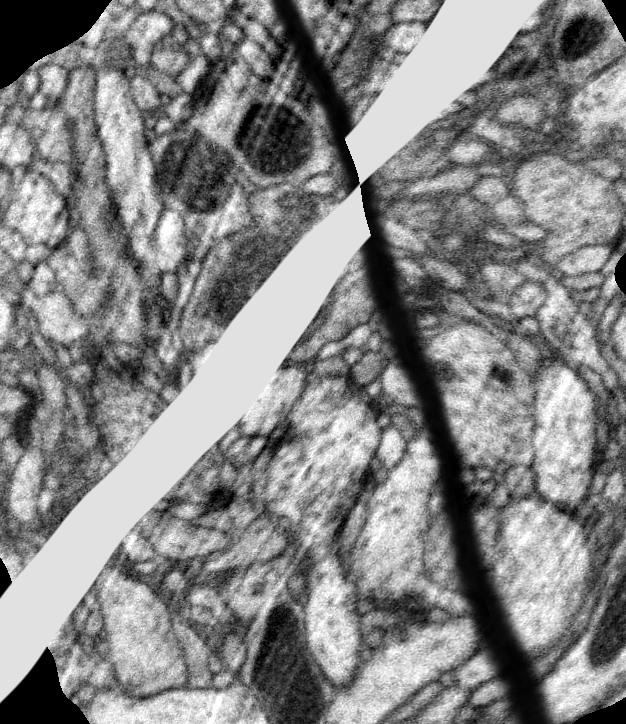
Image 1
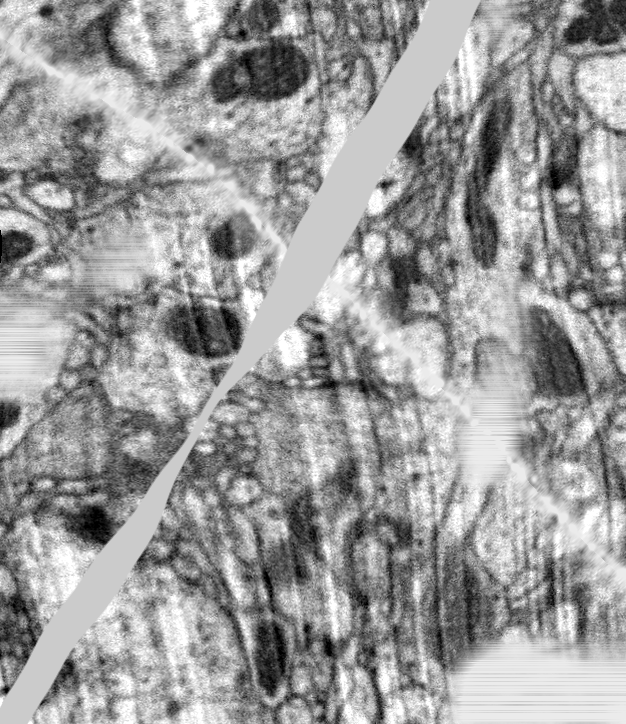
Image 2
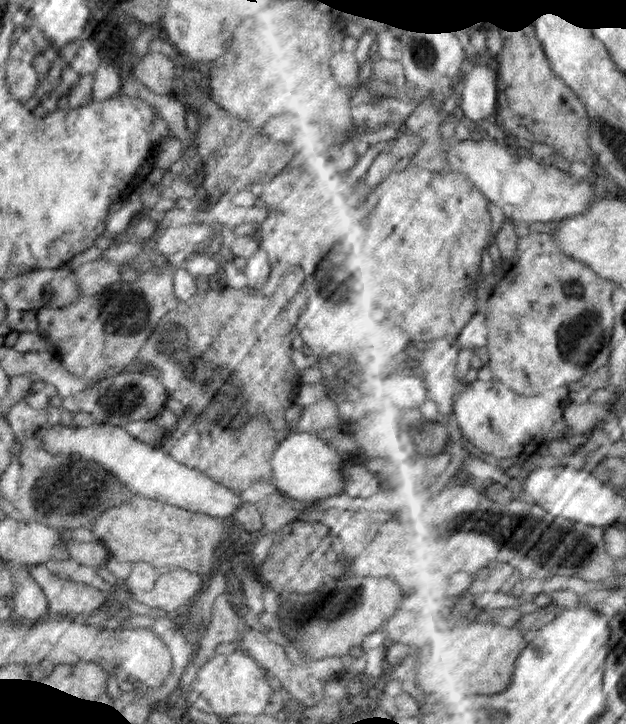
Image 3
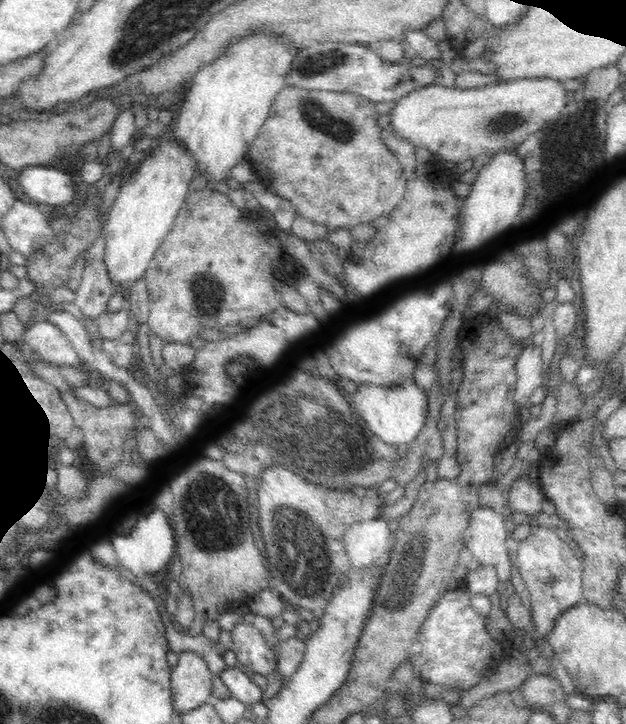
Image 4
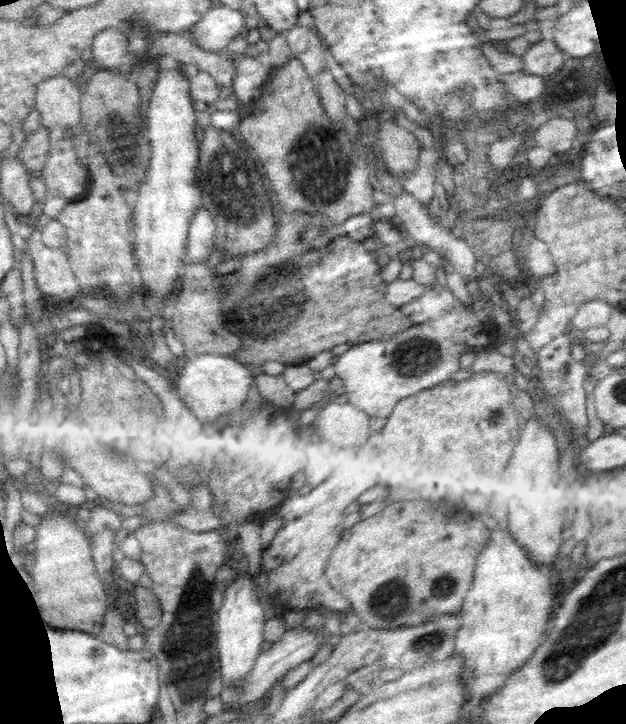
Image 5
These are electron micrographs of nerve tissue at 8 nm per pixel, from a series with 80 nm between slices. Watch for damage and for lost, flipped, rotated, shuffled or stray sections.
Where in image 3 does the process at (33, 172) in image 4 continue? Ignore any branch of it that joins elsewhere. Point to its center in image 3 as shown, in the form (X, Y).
(479, 97)

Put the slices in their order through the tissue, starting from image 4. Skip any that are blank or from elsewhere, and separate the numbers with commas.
4, 1, 5, 3, 2

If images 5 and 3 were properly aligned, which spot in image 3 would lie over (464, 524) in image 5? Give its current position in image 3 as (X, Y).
(517, 262)

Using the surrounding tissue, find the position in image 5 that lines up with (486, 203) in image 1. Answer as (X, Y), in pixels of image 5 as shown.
(527, 236)

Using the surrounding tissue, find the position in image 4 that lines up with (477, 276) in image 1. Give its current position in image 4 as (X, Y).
(130, 363)

